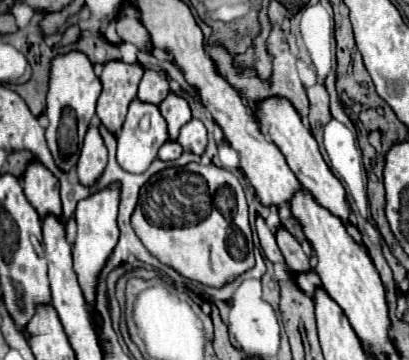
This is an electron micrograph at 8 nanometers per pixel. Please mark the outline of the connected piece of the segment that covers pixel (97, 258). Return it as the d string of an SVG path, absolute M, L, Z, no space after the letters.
M113 183L107 189L79 201L77 211L75 211L77 237L75 237L75 247L73 247L73 267L79 277L79 285L85 293L85 301L91 305L91 315L93 315L95 323L101 323L99 313L93 309L95 307L95 293L97 293L97 279L99 279L103 267L107 265L107 257L111 257L111 253L119 241L117 205L119 205L119 183Z

